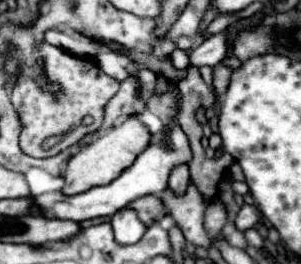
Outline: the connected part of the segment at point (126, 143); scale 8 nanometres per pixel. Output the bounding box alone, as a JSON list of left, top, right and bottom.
[61,117,151,195]

